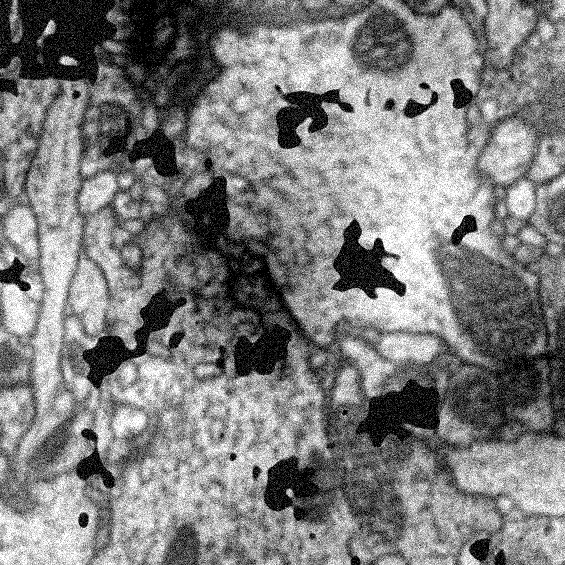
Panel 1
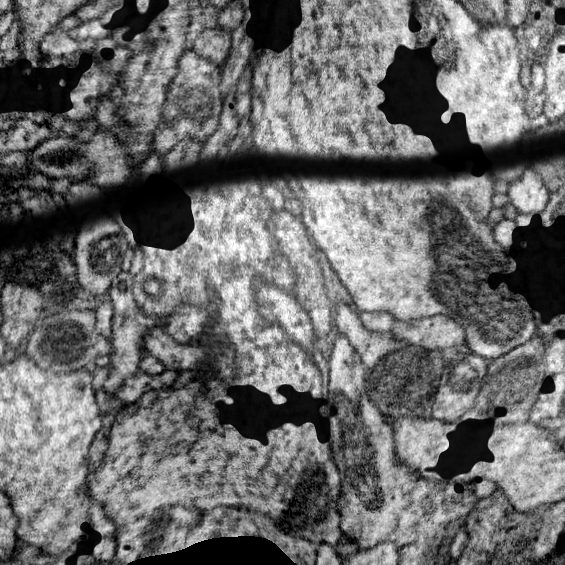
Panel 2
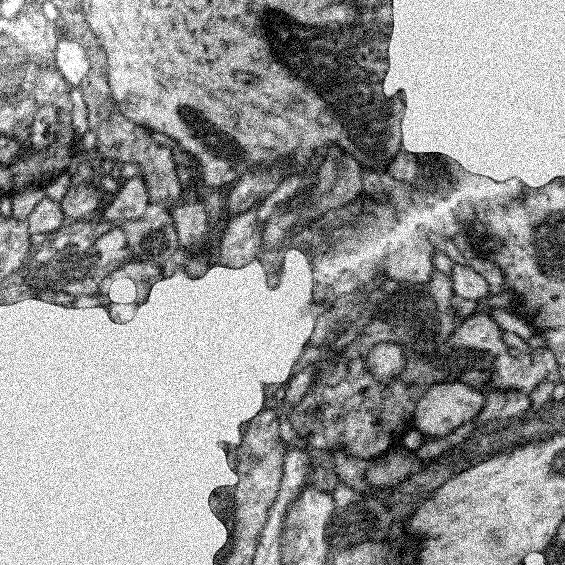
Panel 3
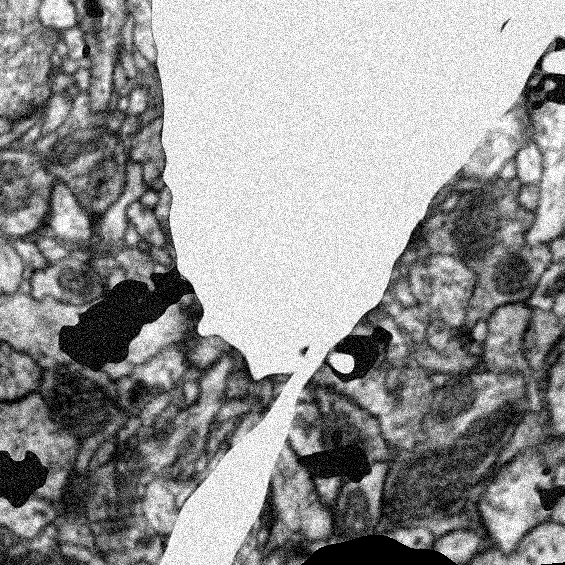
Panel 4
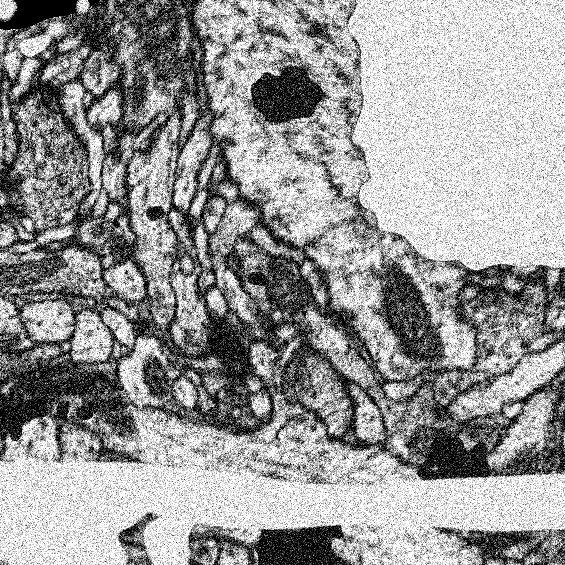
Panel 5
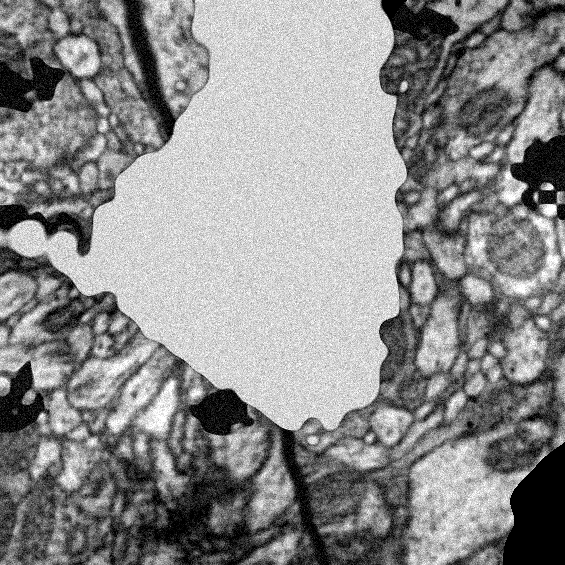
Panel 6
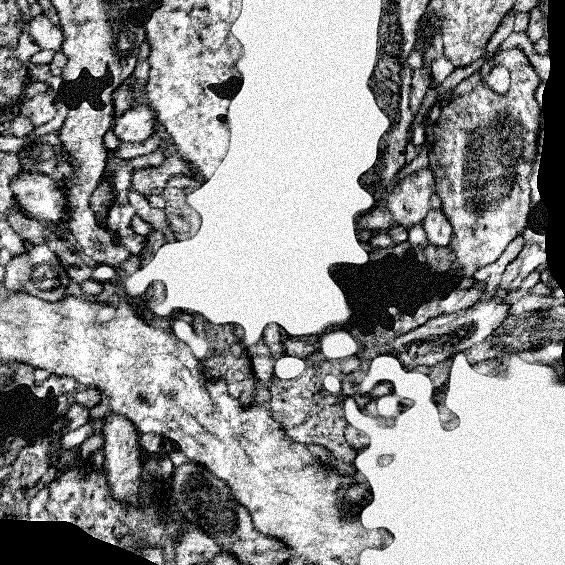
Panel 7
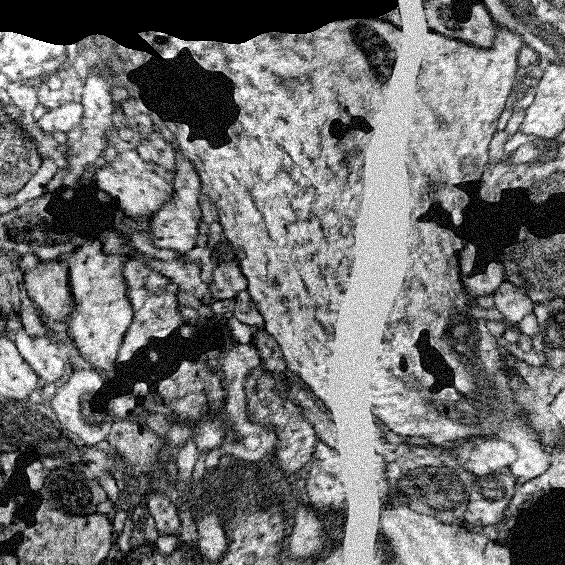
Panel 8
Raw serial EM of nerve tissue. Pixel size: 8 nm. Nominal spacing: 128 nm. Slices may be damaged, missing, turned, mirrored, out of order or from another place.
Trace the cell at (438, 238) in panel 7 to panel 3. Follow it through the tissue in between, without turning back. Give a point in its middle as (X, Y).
(470, 285)

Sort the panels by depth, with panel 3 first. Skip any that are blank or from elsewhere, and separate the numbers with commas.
3, 6, 4, 7, 5, 8, 2, 1

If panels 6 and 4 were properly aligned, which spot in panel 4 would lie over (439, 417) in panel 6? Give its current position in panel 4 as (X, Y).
(550, 297)

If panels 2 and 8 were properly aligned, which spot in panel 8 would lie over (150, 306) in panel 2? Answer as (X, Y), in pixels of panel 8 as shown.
(140, 459)

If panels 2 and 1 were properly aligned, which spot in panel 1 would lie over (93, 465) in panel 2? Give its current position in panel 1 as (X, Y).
(91, 551)

